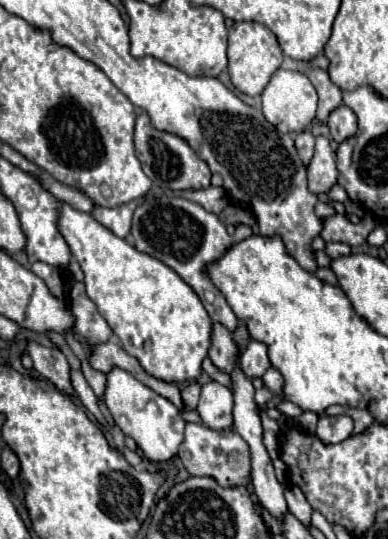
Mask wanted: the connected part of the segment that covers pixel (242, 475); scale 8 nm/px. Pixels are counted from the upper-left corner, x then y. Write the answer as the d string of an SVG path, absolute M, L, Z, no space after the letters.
M186 424L184 442L180 444L178 458L190 476L214 478L224 488L246 486L250 482L250 448L236 430L210 430L202 424Z

